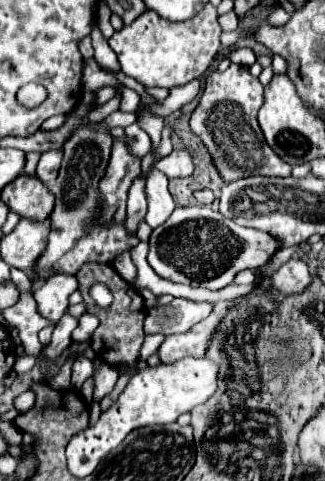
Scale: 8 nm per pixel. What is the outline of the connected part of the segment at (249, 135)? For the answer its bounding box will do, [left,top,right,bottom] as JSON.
[190,64,292,182]

